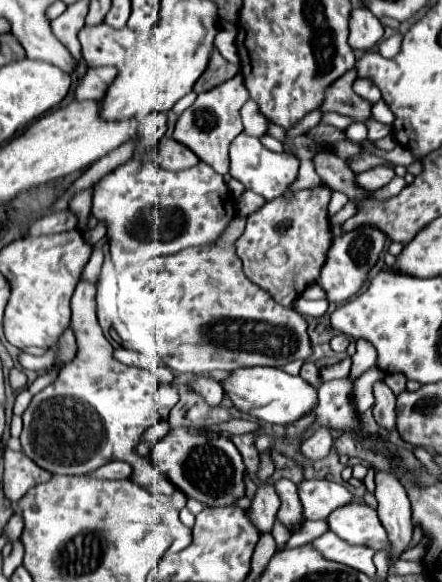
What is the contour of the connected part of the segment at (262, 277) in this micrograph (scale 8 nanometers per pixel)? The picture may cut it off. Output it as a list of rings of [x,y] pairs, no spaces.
[[[328,186],[278,196],[248,216],[246,230],[234,244],[244,264],[244,274],[286,308],[292,308],[292,302],[320,278],[320,270],[328,260],[328,250],[334,240],[328,202]]]

